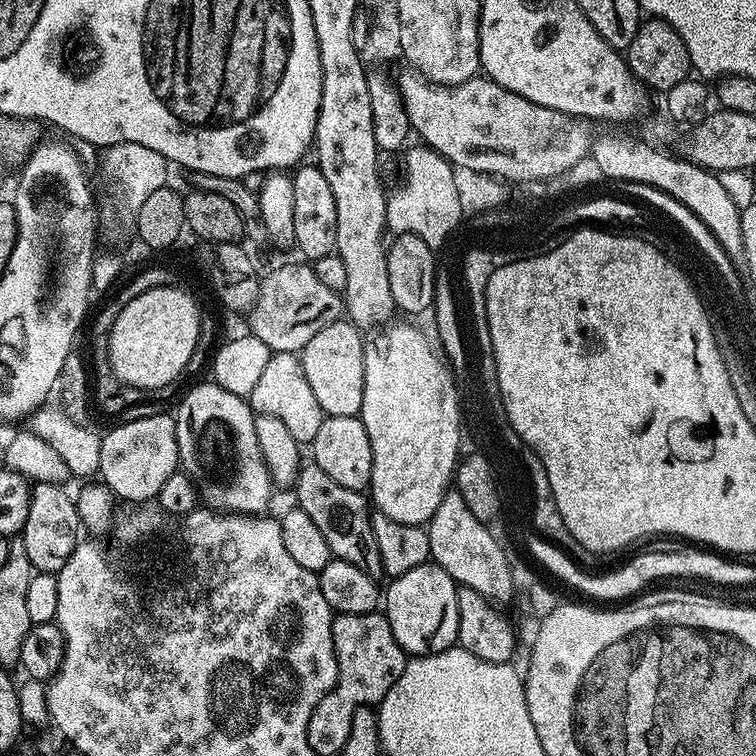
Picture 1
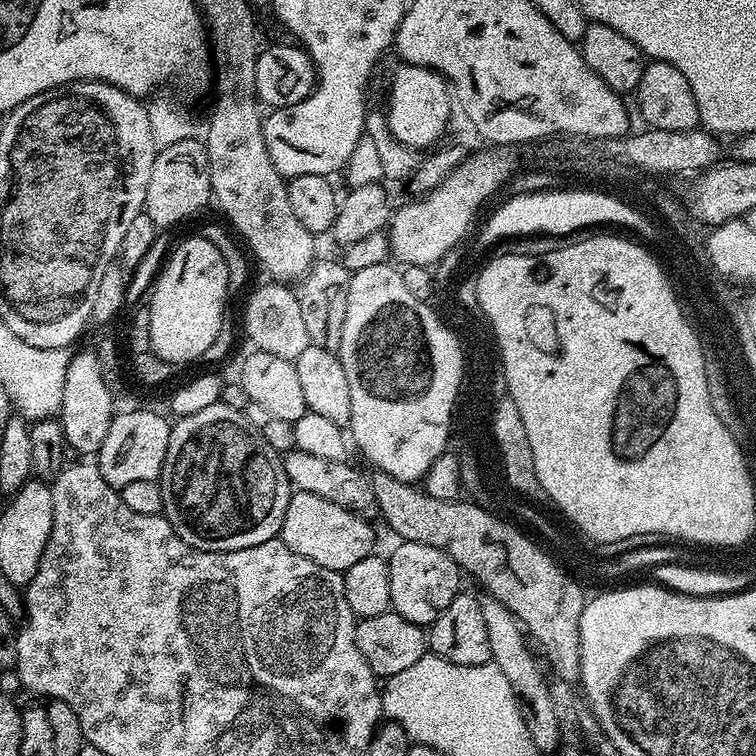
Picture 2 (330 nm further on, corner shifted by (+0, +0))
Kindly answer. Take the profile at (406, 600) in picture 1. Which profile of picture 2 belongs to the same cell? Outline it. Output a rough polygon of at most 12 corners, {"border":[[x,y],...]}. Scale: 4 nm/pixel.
{"border":[[422,542],[387,557],[391,611],[431,626],[461,591],[460,567]]}

